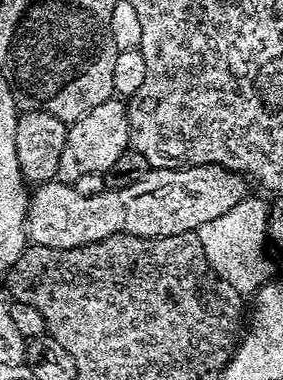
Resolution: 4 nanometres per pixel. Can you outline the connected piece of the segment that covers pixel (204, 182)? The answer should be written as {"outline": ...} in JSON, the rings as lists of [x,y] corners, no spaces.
{"outline":[[[197,164],[178,168],[152,168],[133,186],[113,188],[92,197],[79,194],[74,186],[62,182],[38,185],[30,193],[27,202],[27,237],[31,244],[50,248],[76,248],[93,242],[101,242],[117,234],[130,236],[176,236],[182,232],[194,232],[205,222],[213,222],[220,214],[233,210],[237,202],[247,199],[248,181],[238,172],[230,172],[219,164]]]}

